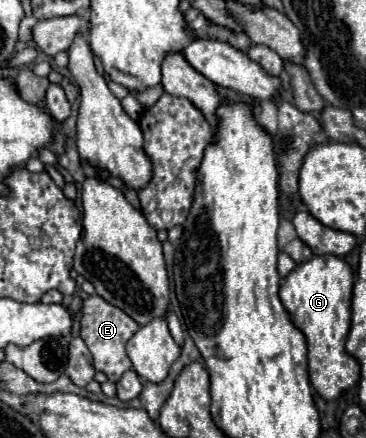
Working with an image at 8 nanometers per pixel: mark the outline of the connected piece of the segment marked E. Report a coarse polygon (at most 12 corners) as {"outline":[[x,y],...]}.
{"outline":[[100,295],[84,299],[80,337],[112,383],[132,363],[138,323]]}

